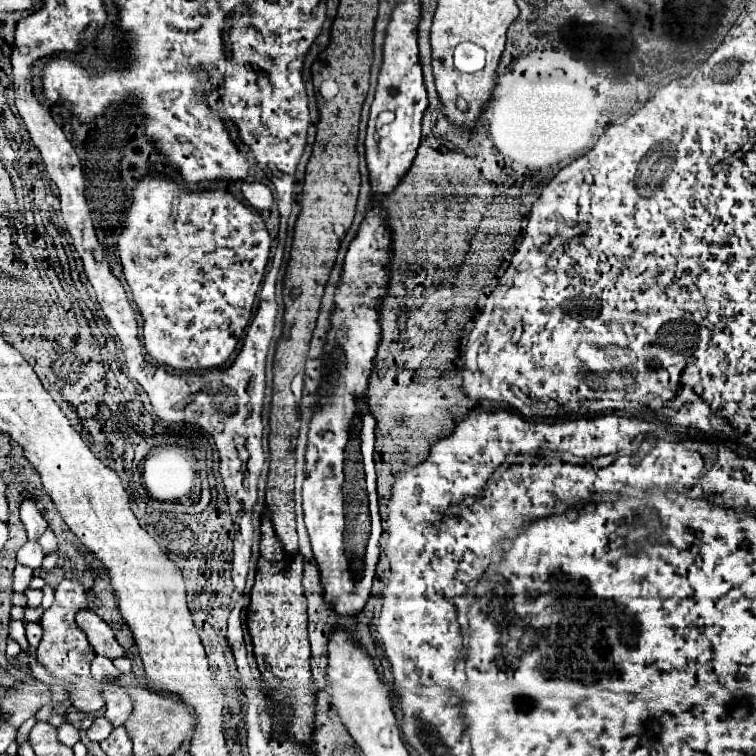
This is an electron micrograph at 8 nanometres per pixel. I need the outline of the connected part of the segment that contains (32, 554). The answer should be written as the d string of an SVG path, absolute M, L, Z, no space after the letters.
M38 541L24 543L24 547L16 555L18 563L22 563L26 567L32 567L32 569L40 569L42 567L42 559L44 559L44 551L42 551Z

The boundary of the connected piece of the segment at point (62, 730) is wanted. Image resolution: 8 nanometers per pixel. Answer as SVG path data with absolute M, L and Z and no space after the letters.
M62 723L58 727L58 739L66 745L66 747L74 747L80 741L80 731L72 725L72 723Z

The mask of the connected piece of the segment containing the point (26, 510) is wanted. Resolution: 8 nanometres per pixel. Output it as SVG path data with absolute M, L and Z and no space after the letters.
M24 499L22 501L20 519L22 519L22 523L24 523L26 531L28 531L28 539L38 539L48 527L48 523L44 521L42 511L38 509L38 505L32 499Z

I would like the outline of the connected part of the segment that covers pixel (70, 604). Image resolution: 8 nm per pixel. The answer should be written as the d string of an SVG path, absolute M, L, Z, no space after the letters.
M64 579L60 581L60 585L56 587L56 599L52 603L50 609L44 611L42 617L42 629L44 629L44 637L40 647L36 649L36 655L40 659L40 663L62 683L66 683L70 689L74 685L78 685L78 681L86 681L90 679L90 665L94 659L94 647L90 645L86 633L80 629L80 625L76 623L76 613L88 607L88 599L86 599L86 589L80 581L74 579Z

